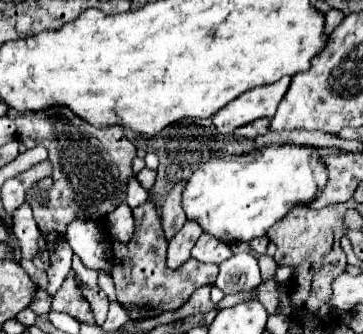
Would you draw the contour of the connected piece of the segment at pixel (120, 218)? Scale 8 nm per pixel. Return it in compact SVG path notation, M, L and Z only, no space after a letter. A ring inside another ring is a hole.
M122 202L120 206L116 206L114 212L108 214L110 218L106 220L108 230L116 232L116 238L124 238L130 240L132 232L134 232L134 220L132 220L132 210L126 202Z

